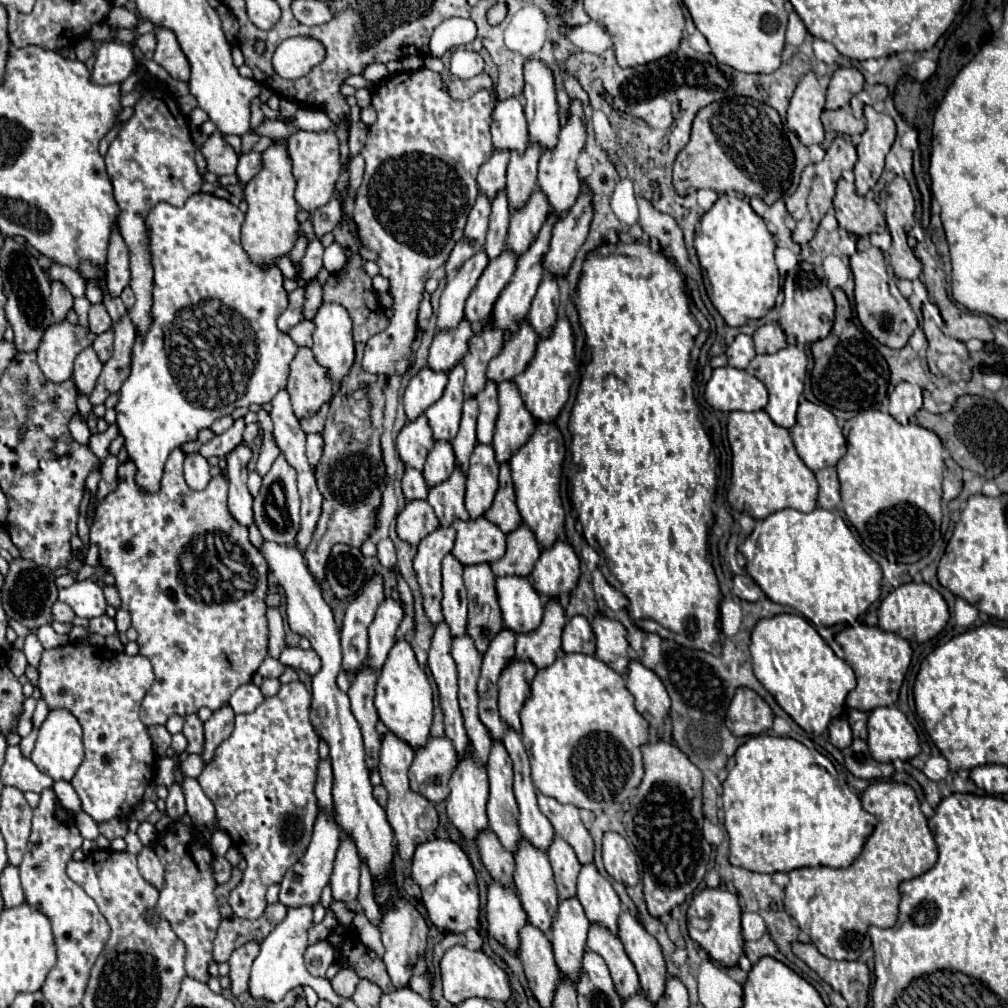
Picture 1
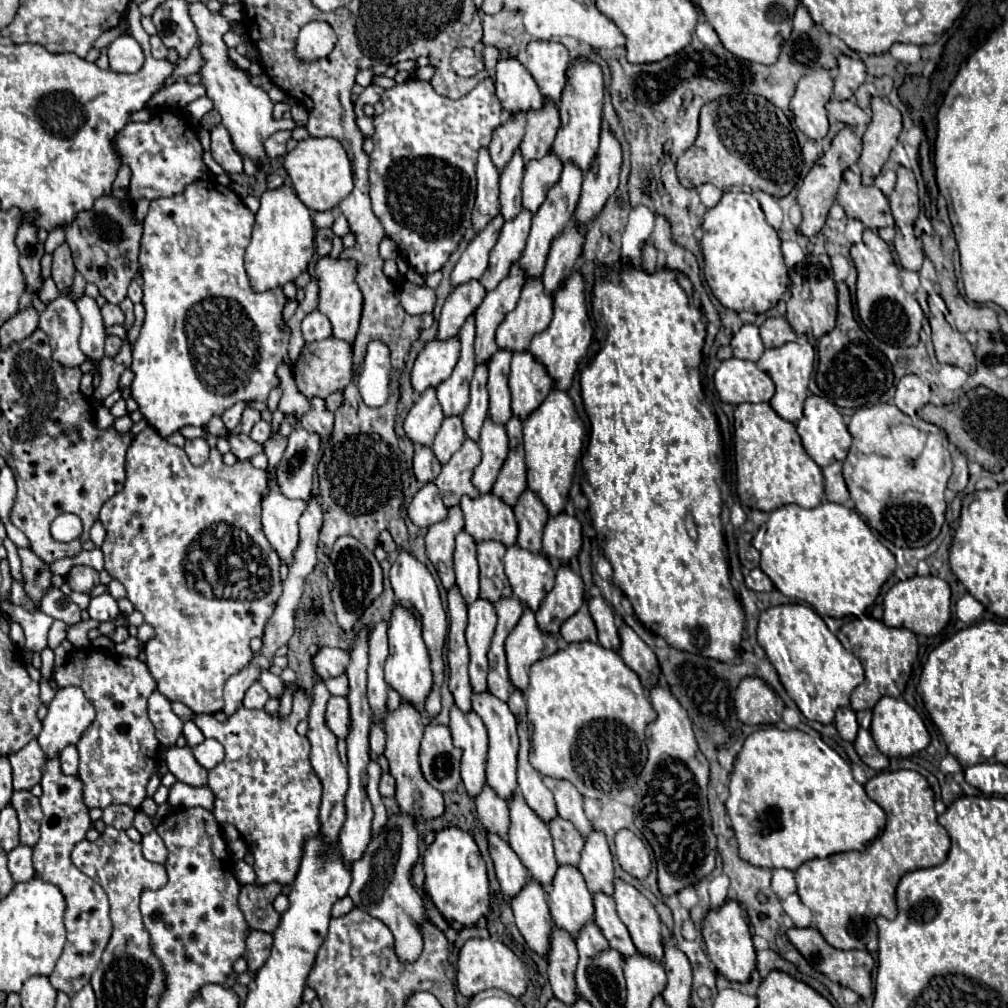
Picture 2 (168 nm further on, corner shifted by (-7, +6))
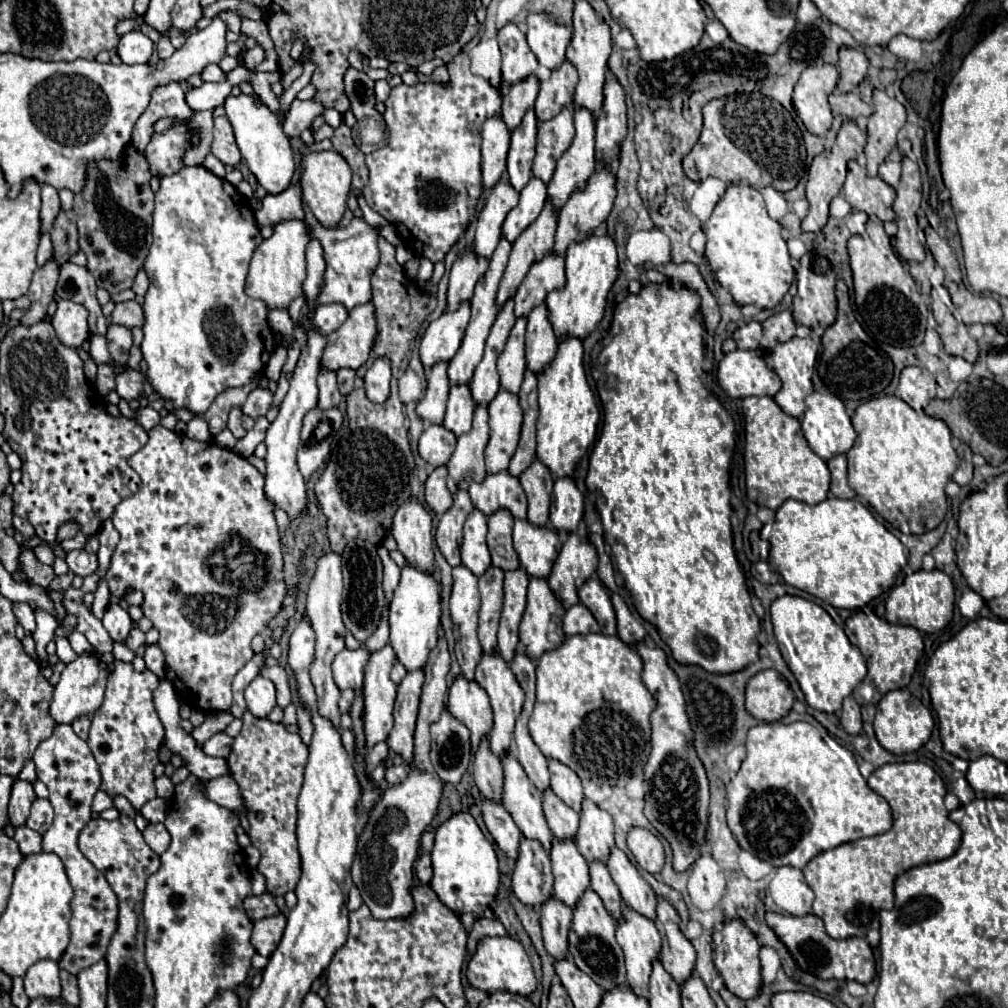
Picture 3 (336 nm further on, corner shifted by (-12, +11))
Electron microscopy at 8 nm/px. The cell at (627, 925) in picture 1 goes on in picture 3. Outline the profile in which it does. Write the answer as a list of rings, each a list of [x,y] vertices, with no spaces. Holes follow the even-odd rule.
[[[615,845],[607,859],[607,869],[615,881],[615,885],[621,891],[621,897],[627,905],[633,905],[637,913],[645,913],[645,917],[655,919],[655,893],[651,885],[643,879],[643,875],[637,871],[637,867],[627,859],[627,855]]]

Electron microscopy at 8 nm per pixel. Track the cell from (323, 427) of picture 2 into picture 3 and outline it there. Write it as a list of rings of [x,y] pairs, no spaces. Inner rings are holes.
[[[321,369],[319,371],[319,403],[321,409],[331,409],[333,405],[341,403],[341,393],[337,387],[337,379],[335,379],[335,371],[331,369]]]

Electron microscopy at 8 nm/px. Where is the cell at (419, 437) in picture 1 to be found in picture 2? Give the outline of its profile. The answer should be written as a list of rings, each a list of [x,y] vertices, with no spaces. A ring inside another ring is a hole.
[[[426,390],[408,412],[404,420],[404,432],[412,440],[412,444],[430,446],[440,430],[442,420],[444,420],[444,414],[436,400],[436,392]]]

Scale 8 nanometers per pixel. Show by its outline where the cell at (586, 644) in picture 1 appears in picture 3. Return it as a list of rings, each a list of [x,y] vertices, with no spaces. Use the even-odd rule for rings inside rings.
[[[577,603],[567,609],[567,613],[563,617],[563,631],[565,631],[565,635],[599,633],[599,625],[587,607]]]

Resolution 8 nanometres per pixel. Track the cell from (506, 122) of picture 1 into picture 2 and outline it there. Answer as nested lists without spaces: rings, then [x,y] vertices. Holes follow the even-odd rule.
[[[502,54],[502,60],[496,66],[496,96],[502,104],[502,110],[510,116],[518,112],[530,112],[542,108],[542,96],[534,78],[524,70],[524,66]]]

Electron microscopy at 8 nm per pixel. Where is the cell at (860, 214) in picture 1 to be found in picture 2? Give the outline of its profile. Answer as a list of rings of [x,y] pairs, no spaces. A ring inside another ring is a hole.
[[[852,170],[844,172],[836,202],[844,208],[848,218],[860,220],[870,230],[894,226],[886,196],[876,186],[864,186],[860,176]]]

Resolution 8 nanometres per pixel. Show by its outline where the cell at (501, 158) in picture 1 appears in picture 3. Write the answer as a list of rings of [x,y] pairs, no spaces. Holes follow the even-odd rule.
[[[529,75],[523,81],[507,87],[507,91],[503,95],[503,113],[501,115],[505,117],[505,123],[509,125],[509,129],[515,129],[521,123],[525,111],[535,105],[537,91],[539,91],[537,75]]]

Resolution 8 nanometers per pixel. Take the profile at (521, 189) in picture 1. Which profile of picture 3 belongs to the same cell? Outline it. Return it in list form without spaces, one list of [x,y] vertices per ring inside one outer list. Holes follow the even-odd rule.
[[[563,61],[557,69],[551,71],[547,81],[541,81],[539,95],[535,101],[537,121],[547,121],[561,109],[561,105],[573,101],[573,93],[577,87],[577,69],[571,61]]]

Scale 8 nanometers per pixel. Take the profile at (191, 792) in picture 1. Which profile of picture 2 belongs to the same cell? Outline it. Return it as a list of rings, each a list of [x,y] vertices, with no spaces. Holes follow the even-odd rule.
[[[172,746],[168,750],[162,750],[164,754],[164,760],[168,764],[168,770],[184,784],[190,784],[190,786],[206,786],[208,784],[208,770],[204,770],[190,748],[178,748],[178,746]]]

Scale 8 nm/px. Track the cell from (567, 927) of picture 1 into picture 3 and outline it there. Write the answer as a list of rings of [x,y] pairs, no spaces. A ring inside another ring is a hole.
[[[553,839],[549,855],[555,875],[553,895],[573,907],[577,897],[581,897],[581,893],[589,887],[589,865],[571,839]]]

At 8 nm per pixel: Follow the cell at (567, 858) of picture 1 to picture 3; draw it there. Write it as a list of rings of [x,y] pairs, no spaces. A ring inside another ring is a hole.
[[[545,789],[545,793],[543,793],[543,813],[545,813],[547,825],[555,837],[573,839],[573,833],[577,833],[579,813],[575,813],[571,807],[567,807],[551,789]]]

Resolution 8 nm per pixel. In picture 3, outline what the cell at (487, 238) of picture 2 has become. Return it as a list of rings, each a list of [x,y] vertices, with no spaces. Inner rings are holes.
[[[503,177],[499,183],[493,185],[493,189],[487,195],[487,203],[479,213],[477,233],[475,233],[475,249],[483,257],[491,257],[493,249],[497,247],[497,241],[501,239],[501,225],[507,217],[507,213],[517,205],[519,191],[513,189],[507,177]]]

